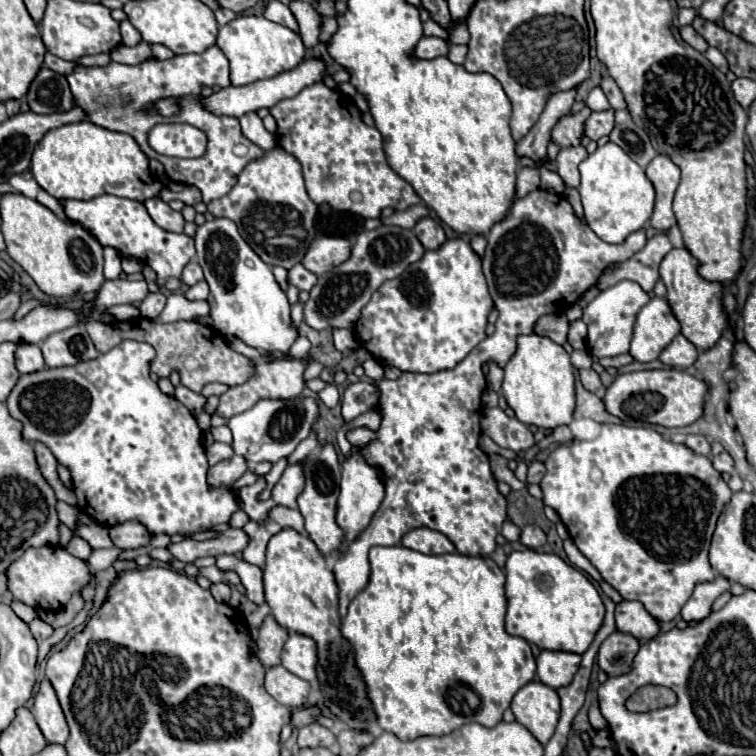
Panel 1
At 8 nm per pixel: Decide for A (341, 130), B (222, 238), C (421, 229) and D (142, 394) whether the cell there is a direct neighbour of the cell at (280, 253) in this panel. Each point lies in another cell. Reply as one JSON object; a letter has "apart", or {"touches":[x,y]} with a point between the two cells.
{"A":{"touches":[301,174]},"B":{"touches":[244,239]},"C":"apart","D":"apart"}

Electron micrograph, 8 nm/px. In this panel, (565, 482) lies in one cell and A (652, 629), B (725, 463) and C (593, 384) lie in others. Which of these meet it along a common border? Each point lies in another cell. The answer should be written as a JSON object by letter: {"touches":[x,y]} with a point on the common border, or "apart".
{"A":{"touches":[643,607]},"B":{"touches":[715,467]},"C":"apart"}

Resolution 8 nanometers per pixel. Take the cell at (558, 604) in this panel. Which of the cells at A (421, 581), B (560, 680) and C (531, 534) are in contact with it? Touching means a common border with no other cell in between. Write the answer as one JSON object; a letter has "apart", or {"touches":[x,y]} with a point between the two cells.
{"A":{"touches":[505,614]},"B":{"touches":[559,650]},"C":{"touches":[534,549]}}

